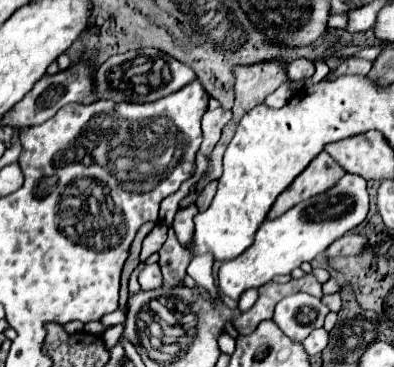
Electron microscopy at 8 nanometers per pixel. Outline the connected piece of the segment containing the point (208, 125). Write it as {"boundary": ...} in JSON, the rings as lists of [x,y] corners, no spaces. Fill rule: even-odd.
{"boundary":[[[216,108],[216,110],[206,110],[202,116],[202,132],[204,140],[200,144],[200,152],[210,158],[210,152],[214,150],[216,142],[220,140],[220,132],[226,126],[226,122],[232,118],[232,112],[226,108]]]}

